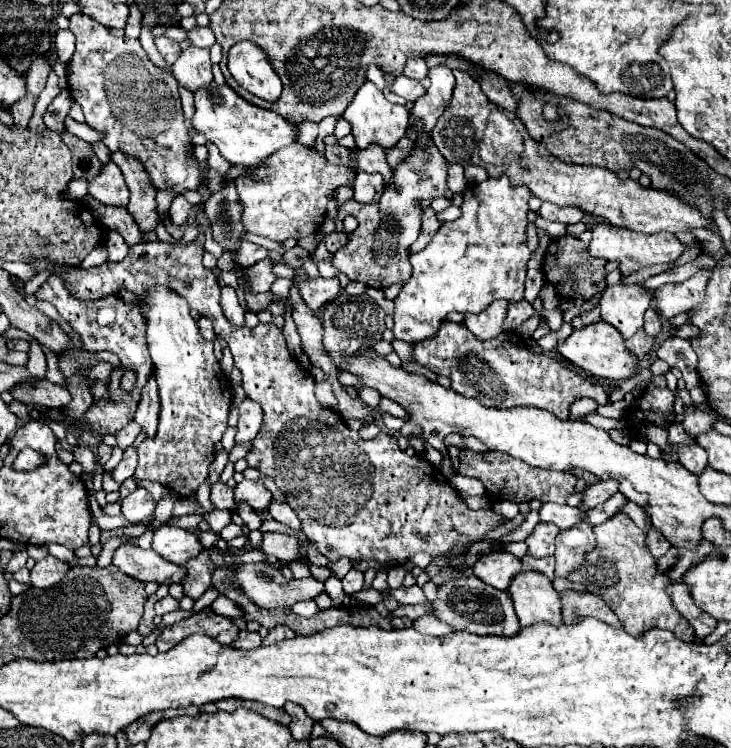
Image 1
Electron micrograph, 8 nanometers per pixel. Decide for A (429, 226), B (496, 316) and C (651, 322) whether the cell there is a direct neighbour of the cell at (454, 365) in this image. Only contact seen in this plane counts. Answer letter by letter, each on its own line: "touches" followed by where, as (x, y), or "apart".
A: apart
B: touches (478, 338)
C: apart

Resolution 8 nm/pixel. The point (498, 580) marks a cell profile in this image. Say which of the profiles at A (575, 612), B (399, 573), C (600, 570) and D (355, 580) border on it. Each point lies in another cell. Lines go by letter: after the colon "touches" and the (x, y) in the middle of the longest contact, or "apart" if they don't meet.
A: apart
B: apart
C: apart
D: apart

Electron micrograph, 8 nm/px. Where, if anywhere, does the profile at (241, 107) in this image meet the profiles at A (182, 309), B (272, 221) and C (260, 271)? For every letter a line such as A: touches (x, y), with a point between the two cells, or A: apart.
A: apart
B: touches (274, 153)
C: apart

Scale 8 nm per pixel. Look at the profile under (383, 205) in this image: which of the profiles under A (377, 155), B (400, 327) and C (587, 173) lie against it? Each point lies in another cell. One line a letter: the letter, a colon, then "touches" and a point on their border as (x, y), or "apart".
A: touches (391, 176)
B: touches (411, 267)
C: touches (439, 150)

